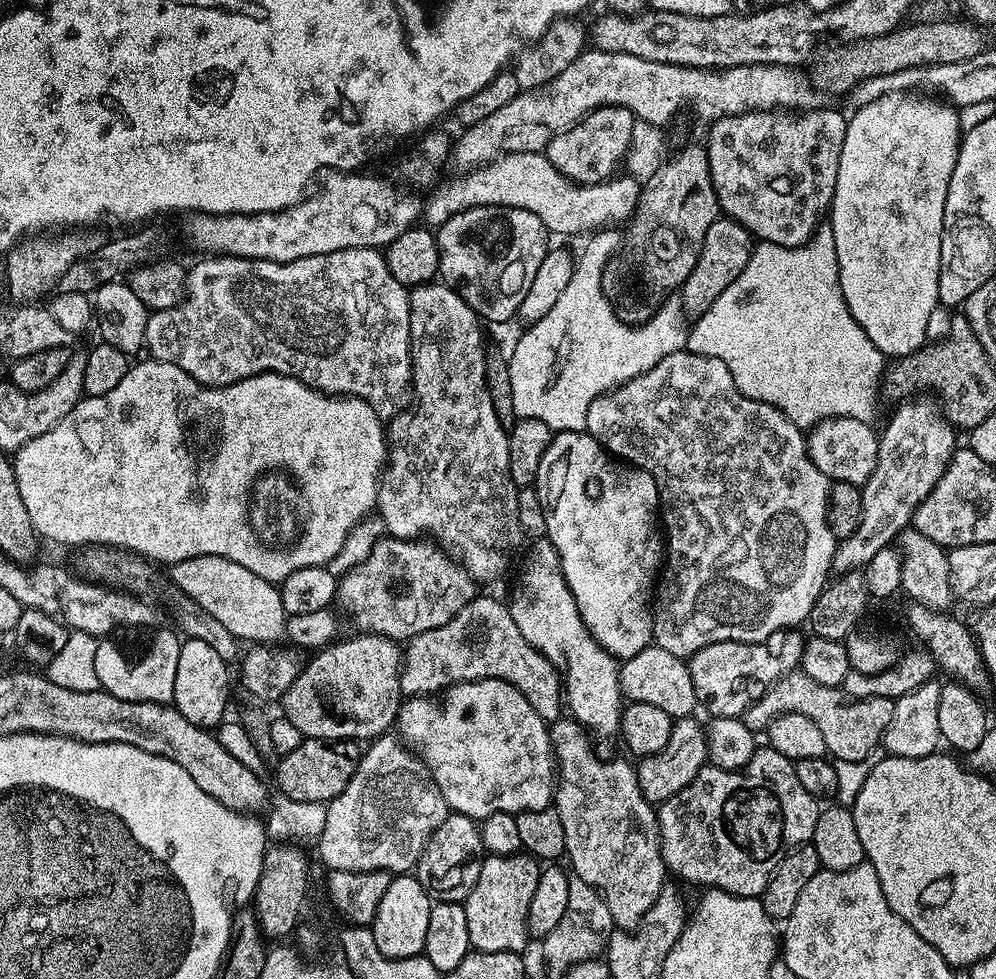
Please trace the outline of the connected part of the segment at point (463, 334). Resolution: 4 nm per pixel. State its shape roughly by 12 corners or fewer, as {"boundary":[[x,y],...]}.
{"boundary":[[409,291],[375,511],[496,580],[522,541],[482,320]]}

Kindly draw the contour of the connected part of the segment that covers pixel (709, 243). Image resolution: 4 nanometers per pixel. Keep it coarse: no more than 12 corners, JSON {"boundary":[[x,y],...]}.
{"boundary":[[721,218],[678,289],[685,317],[710,310],[746,270],[752,233]]}

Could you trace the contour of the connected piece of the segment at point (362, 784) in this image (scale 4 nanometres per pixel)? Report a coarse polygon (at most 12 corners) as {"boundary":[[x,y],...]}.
{"boundary":[[392,734],[326,807],[333,872],[411,873],[450,813]]}

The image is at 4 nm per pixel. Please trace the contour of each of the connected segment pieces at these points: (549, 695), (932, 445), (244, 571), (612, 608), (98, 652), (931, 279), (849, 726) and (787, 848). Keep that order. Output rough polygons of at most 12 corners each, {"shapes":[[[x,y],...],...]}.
{"shapes":[[[477,595],[403,645],[400,690],[436,694],[504,680],[545,722],[562,716],[562,676]],[[937,401],[897,403],[833,573],[912,524],[958,447]],[[222,555],[169,565],[237,639],[283,641],[281,589]],[[558,432],[534,487],[586,630],[653,643],[666,559],[645,468]],[[166,629],[137,663],[99,641],[101,689],[171,703],[182,640]],[[951,103],[855,109],[830,205],[846,306],[888,358],[940,304]],[[797,670],[743,714],[763,733],[783,712],[806,714],[833,761],[878,748],[890,696],[846,698]],[[757,747],[659,805],[677,881],[763,897],[822,808]]]}

